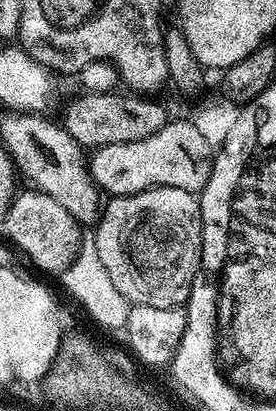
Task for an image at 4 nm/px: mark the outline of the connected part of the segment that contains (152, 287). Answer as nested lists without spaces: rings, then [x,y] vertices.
[[[156,186],[144,189],[141,193],[133,193],[129,197],[110,196],[104,202],[100,221],[95,225],[95,236],[99,247],[99,259],[103,259],[103,267],[107,267],[107,275],[111,275],[111,283],[119,287],[119,295],[123,295],[130,306],[142,305],[143,307],[175,308],[184,306],[189,299],[189,292],[193,289],[193,283],[199,276],[201,268],[201,202],[196,196],[179,187]]]

